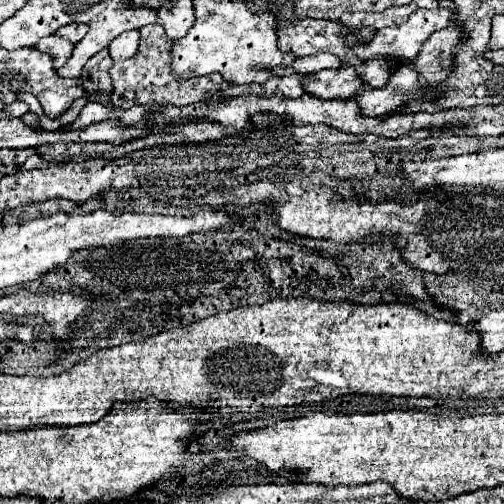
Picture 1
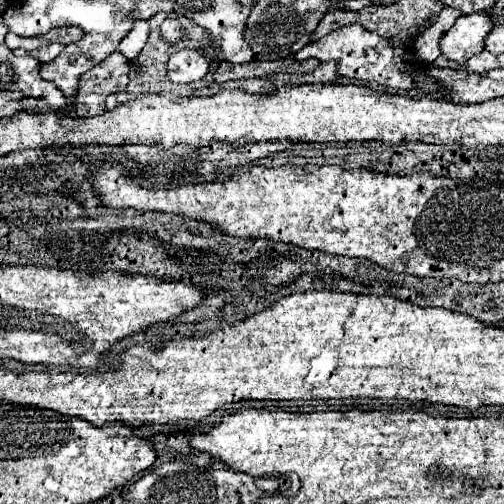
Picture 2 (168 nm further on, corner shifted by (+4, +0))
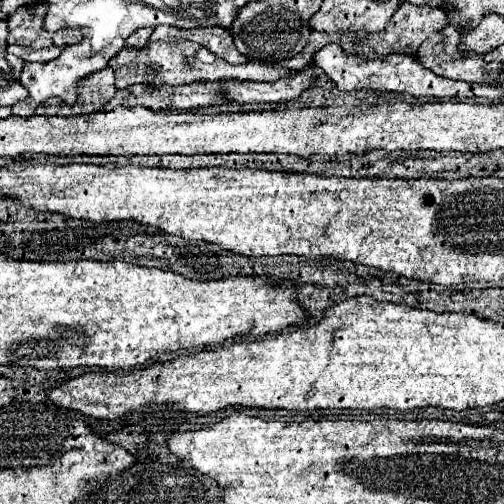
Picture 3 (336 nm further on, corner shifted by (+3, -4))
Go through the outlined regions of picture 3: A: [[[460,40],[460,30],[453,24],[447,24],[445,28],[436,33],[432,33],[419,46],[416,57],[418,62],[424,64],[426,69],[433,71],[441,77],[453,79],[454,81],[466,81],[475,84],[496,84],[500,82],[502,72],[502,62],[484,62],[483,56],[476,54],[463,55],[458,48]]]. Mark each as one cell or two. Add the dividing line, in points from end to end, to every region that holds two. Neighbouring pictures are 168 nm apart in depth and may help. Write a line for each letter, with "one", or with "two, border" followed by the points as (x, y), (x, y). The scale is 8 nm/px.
A: one

